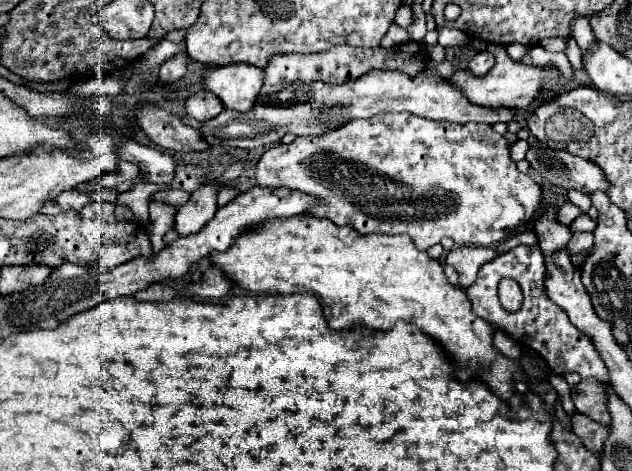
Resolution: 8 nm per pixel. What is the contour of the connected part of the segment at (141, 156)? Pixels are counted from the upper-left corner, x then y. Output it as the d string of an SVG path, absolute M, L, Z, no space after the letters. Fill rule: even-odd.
M127 141L121 145L121 159L127 159L127 161L139 165L143 181L153 181L153 183L161 183L161 185L169 185L173 181L175 159L153 147L145 147L135 141Z

